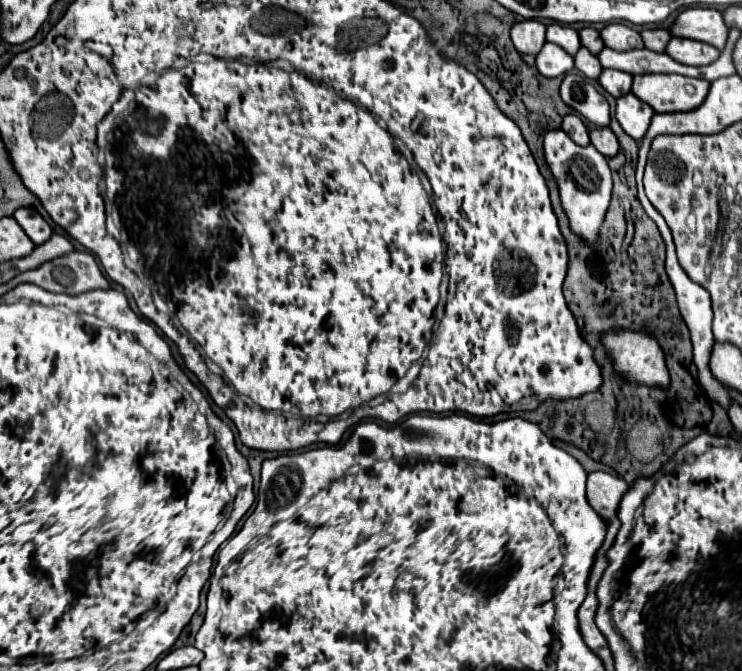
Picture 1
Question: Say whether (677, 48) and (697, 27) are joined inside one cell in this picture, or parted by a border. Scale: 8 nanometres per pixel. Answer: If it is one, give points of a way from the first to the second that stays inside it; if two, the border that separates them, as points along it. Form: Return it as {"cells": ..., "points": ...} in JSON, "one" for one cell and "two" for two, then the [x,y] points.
{"cells":"two","points":[[673,37],[691,38],[692,40],[699,40],[700,42],[711,44],[712,46],[714,46],[714,48],[717,48],[721,51]]}

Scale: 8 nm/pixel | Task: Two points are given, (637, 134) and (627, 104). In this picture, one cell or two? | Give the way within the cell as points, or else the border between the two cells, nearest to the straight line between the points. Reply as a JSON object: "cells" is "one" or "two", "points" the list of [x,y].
{"cells":"one","points":[[637,119]]}

